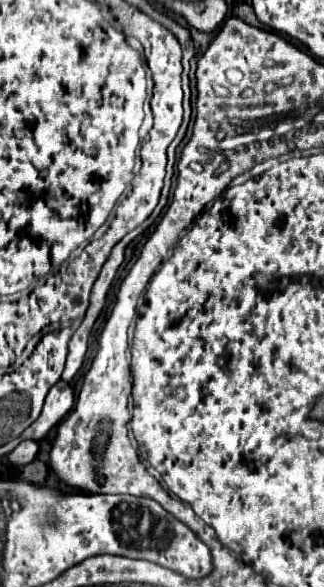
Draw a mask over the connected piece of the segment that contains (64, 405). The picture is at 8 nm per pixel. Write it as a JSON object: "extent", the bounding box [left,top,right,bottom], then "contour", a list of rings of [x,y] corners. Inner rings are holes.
{"extent":[18,381,75,441],"contour":[[[64,381],[56,383],[48,391],[48,397],[46,397],[46,403],[44,403],[40,417],[18,439],[20,441],[24,441],[24,439],[42,441],[48,435],[48,431],[52,427],[56,427],[64,419],[64,415],[74,407],[75,401],[74,390],[68,383],[64,383]]]}

